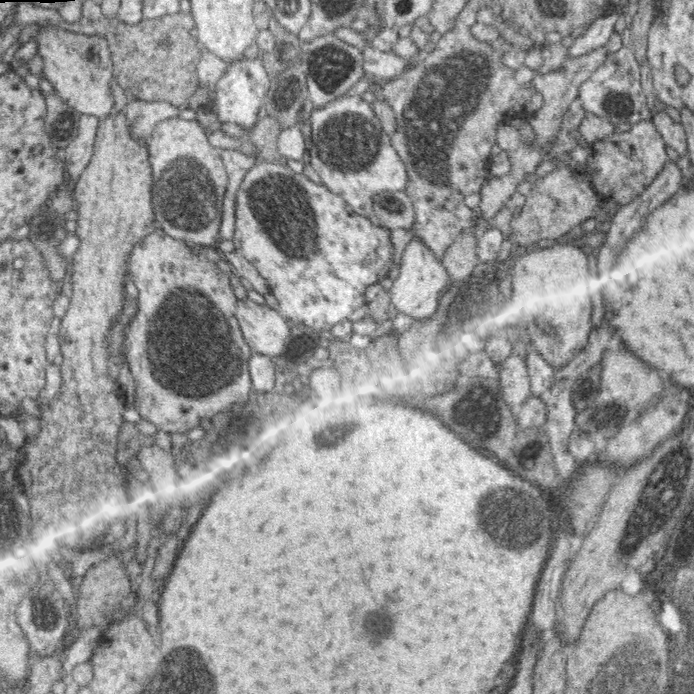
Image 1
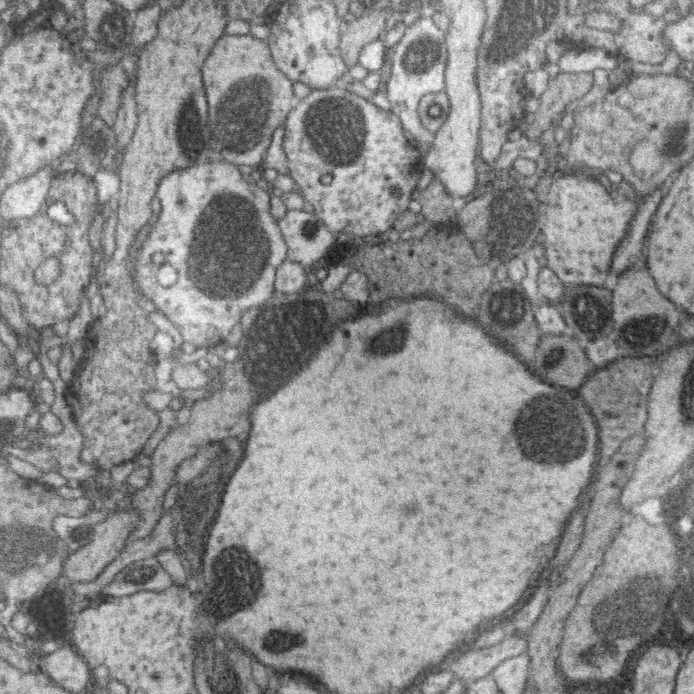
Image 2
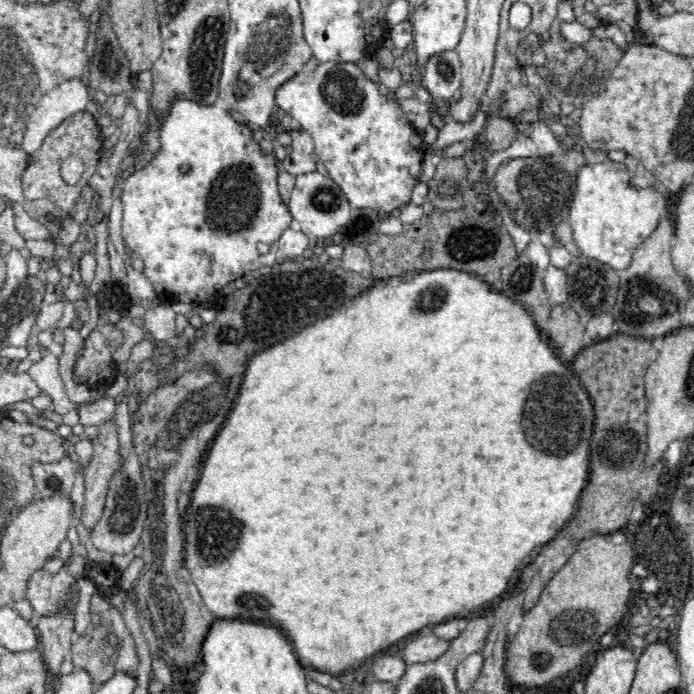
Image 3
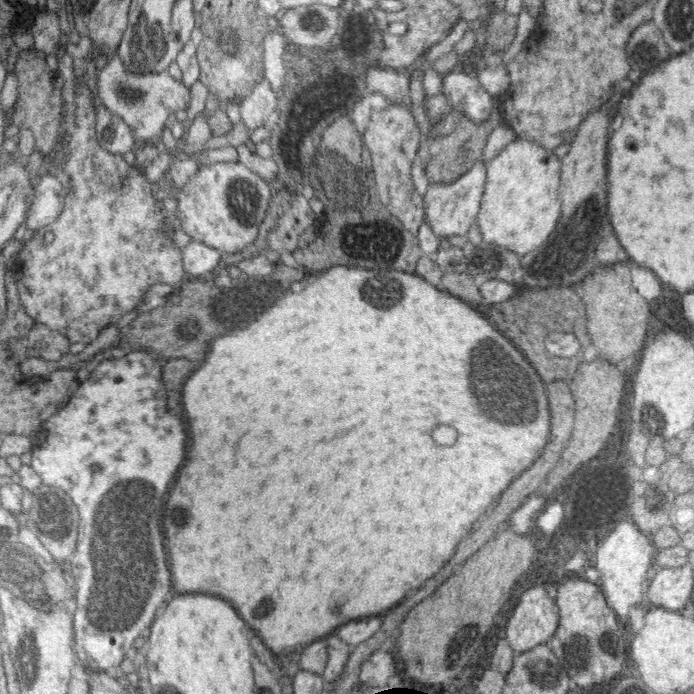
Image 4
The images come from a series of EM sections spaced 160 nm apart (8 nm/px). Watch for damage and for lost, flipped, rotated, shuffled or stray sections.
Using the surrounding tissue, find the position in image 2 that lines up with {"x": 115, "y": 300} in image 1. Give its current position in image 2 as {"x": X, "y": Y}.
{"x": 168, "y": 232}

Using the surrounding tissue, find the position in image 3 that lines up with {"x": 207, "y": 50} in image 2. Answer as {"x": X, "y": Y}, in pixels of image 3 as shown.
{"x": 236, "y": 2}

